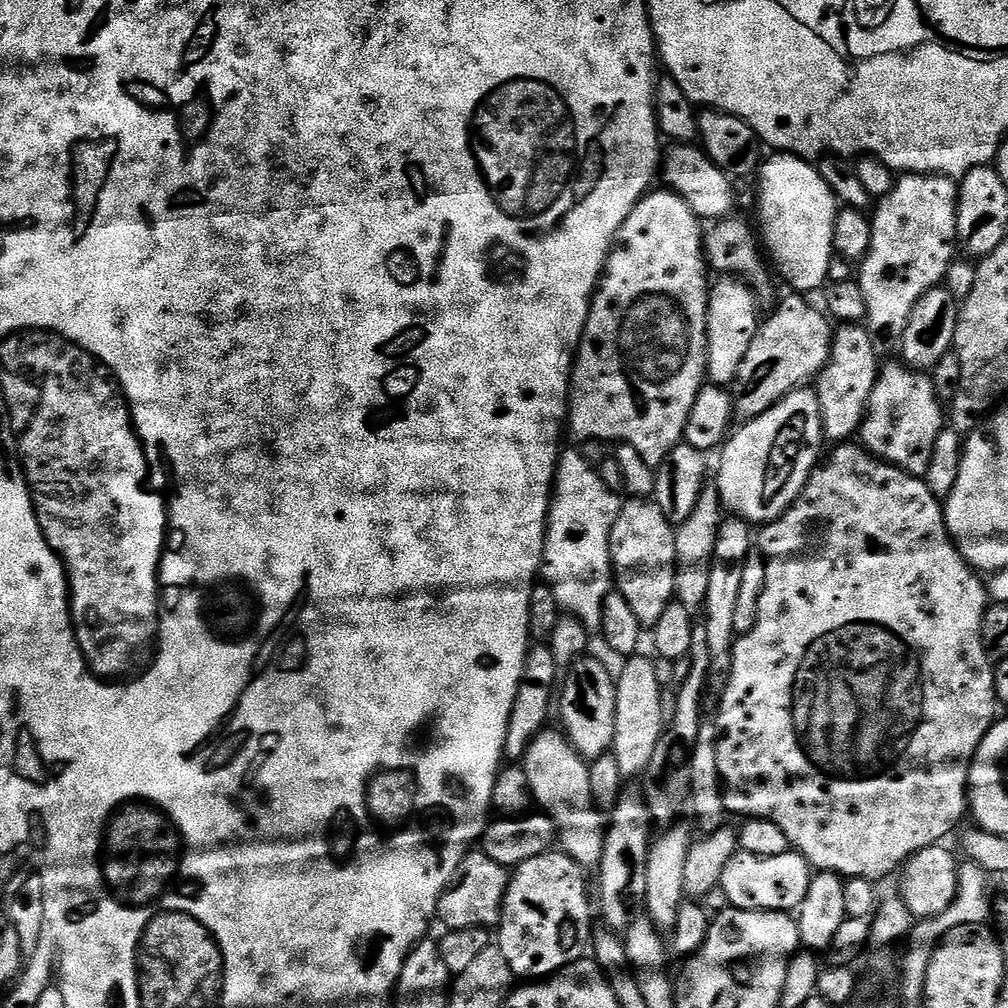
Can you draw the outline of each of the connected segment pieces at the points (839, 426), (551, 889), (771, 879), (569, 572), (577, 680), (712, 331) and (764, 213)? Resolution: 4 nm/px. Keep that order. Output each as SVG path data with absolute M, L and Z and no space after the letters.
M863 323L840 324L832 334L832 353L814 381L814 391L818 398L820 417L825 437L832 442L848 442L859 433L860 423L864 421L864 411L870 398L870 390L874 390L874 382L880 375L882 364L876 355L870 334Z
M562 850L538 854L538 858L522 862L511 873L498 925L498 946L510 966L513 977L547 978L563 970L567 964L585 959L592 943L594 908L593 905L592 908L588 905L588 888L584 885L584 876L585 869Z
M737 850L734 858L726 862L726 870L722 870L719 887L726 890L731 907L740 908L743 912L791 913L799 909L806 898L813 875L807 858L795 850L774 858L762 858L758 854Z
M579 449L561 453L549 503L541 577L554 591L560 608L578 617L590 632L599 629L604 600L614 588L610 534L621 503L621 497L609 490L599 471L582 458Z
M592 654L581 656L565 672L568 673L565 676L563 673L562 687L558 692L558 712L560 708L564 735L585 761L591 762L600 756L609 755L614 742L615 726L616 681L613 673L608 673L607 666L595 660Z
M725 275L723 278L717 279L720 280L711 285L708 290L708 317L706 318L706 338L708 339L708 374L707 379L711 383L717 386L732 386L736 383L736 375L738 374L738 366L742 366L742 358L746 358L746 350L750 350L750 342L754 342L756 337L756 332L761 326L762 315L760 316L760 308L756 303L758 303L758 297L751 287L745 281L731 275Z
M790 152L772 154L769 160L767 157L758 169L759 176L760 228L758 224L758 236L771 267L780 268L781 278L792 287L789 289L797 293L812 294L808 292L814 291L815 288L823 289L828 280L830 262L834 255L832 243L834 242L834 222L838 211L836 195L822 178L820 169L815 163L809 162L803 156L794 156Z

